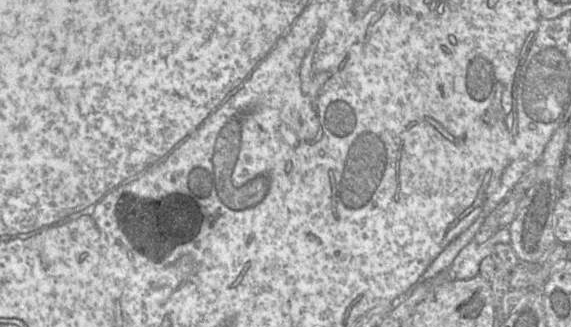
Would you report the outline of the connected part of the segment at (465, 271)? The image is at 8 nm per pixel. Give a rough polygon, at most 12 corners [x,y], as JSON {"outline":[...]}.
{"outline":[[508,227],[485,243],[472,240],[448,268],[451,279],[477,276],[481,261],[498,243],[510,244]]}

